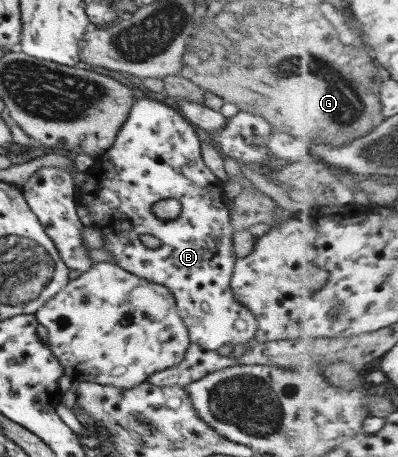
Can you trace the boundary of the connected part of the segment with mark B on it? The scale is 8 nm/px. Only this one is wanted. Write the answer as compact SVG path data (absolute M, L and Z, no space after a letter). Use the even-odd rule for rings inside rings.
M146 97L134 101L112 145L84 171L84 183L74 189L73 202L76 208L78 205L86 207L92 228L101 234L104 245L102 249L110 252L113 258L112 265L132 273L134 277L168 288L190 343L215 351L225 345L234 347L254 342L257 323L252 312L233 298L229 286L236 257L232 252L231 238L234 230L231 215L223 203L223 188L226 185L204 166L198 139L197 131L170 103ZM170 198L180 203L180 217L168 221L156 219L150 208L160 199ZM144 234L158 239L160 245L154 249L146 248L138 239Z

